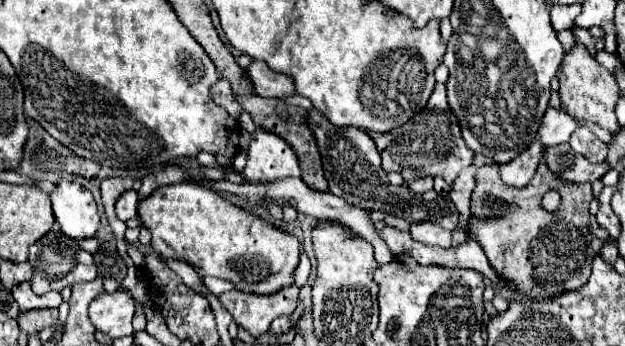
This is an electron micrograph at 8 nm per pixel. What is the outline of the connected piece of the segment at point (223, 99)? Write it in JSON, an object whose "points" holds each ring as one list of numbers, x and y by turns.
{"points":[[219,79,215,83,215,87,211,87,211,99,215,99,217,105,221,105,223,109,227,109,227,113,233,119,239,119,239,115,243,113,241,105,237,103,237,99,231,93,231,85,227,83,227,79]]}

